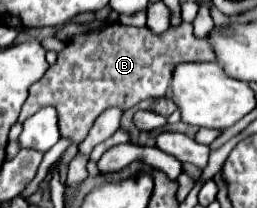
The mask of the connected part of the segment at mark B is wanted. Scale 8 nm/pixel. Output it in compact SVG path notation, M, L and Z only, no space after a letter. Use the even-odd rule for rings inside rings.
M76 23L76 41L70 41L66 49L58 53L54 65L38 79L22 107L20 121L34 115L44 105L54 105L60 119L60 135L70 137L74 143L86 139L96 117L108 107L130 109L142 99L162 97L170 87L172 71L180 63L214 61L208 41L196 39L192 23L170 27L160 37L148 27L126 27L122 23L106 23L100 31L92 33Z

